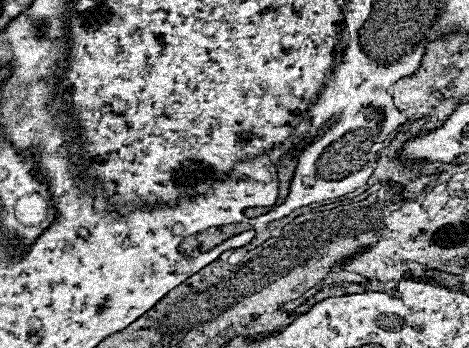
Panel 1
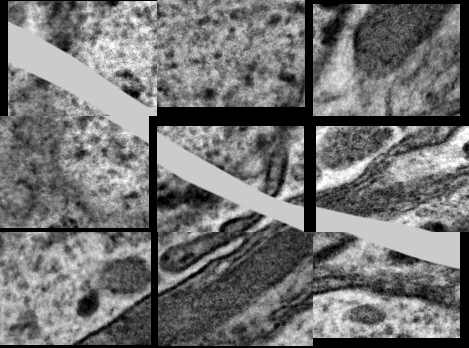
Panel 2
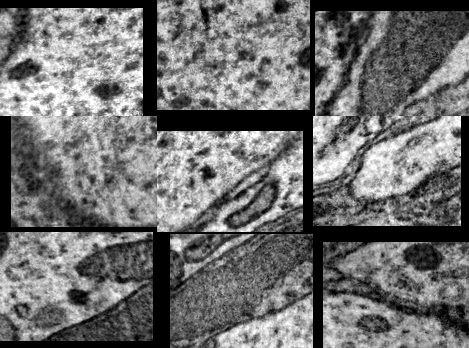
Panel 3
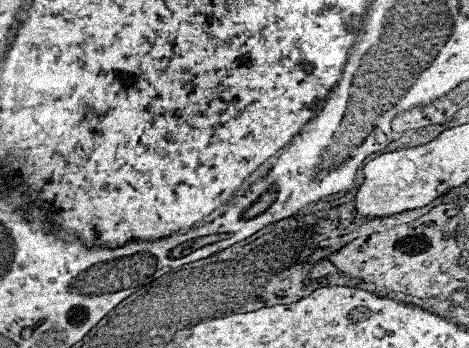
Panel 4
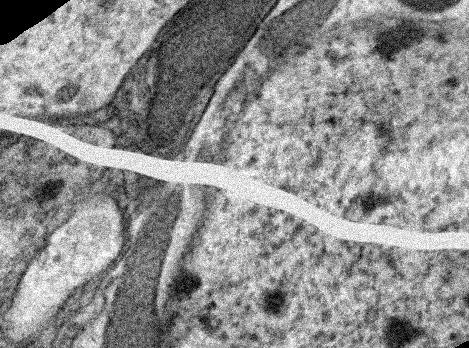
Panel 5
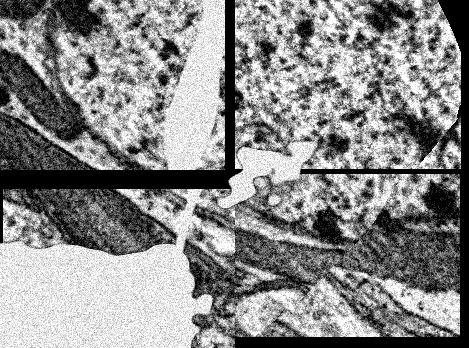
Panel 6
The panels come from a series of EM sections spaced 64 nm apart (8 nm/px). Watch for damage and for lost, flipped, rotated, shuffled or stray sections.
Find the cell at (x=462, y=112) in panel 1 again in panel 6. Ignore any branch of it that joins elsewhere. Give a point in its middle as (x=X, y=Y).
(x=319, y=314)

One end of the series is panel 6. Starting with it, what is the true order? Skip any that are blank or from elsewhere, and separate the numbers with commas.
6, 5, 4, 3, 2, 1

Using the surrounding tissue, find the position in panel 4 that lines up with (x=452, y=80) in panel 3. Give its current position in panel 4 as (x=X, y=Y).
(x=438, y=84)

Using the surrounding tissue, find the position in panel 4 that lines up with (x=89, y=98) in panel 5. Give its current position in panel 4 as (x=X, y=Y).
(x=337, y=300)

